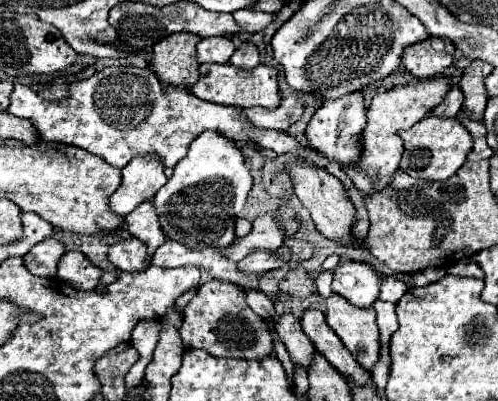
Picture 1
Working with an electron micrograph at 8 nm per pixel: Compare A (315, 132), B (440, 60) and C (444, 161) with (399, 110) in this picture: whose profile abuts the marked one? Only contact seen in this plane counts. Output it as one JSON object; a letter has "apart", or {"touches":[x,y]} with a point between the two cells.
{"A":{"touches":[361,142]},"B":{"touches":[432,77]},"C":{"touches":[402,139]}}

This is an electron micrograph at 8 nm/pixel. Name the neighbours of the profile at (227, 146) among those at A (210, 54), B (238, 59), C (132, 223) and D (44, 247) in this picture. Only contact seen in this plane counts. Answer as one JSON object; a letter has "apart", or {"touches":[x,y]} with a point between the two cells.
{"A":"apart","B":"apart","C":{"touches":[158,219]},"D":"apart"}

